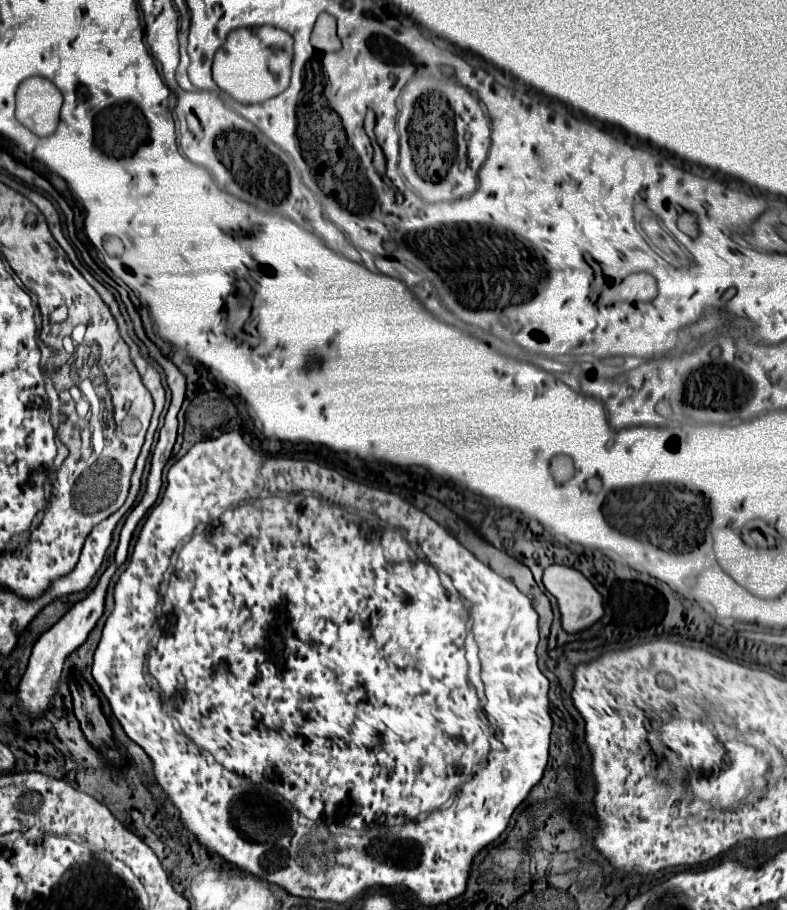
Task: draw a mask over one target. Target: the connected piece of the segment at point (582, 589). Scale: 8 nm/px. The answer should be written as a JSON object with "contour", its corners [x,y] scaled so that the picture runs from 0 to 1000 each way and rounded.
{"contour":[[[696,622],[691,626],[691,635],[689,635],[694,648],[706,655],[709,659],[709,668],[714,675],[714,688],[722,697],[734,697],[740,692],[747,692],[752,686],[757,686],[765,677],[767,677],[767,666],[765,666],[765,653],[750,642],[750,637],[737,631],[729,624],[722,622]]]}

